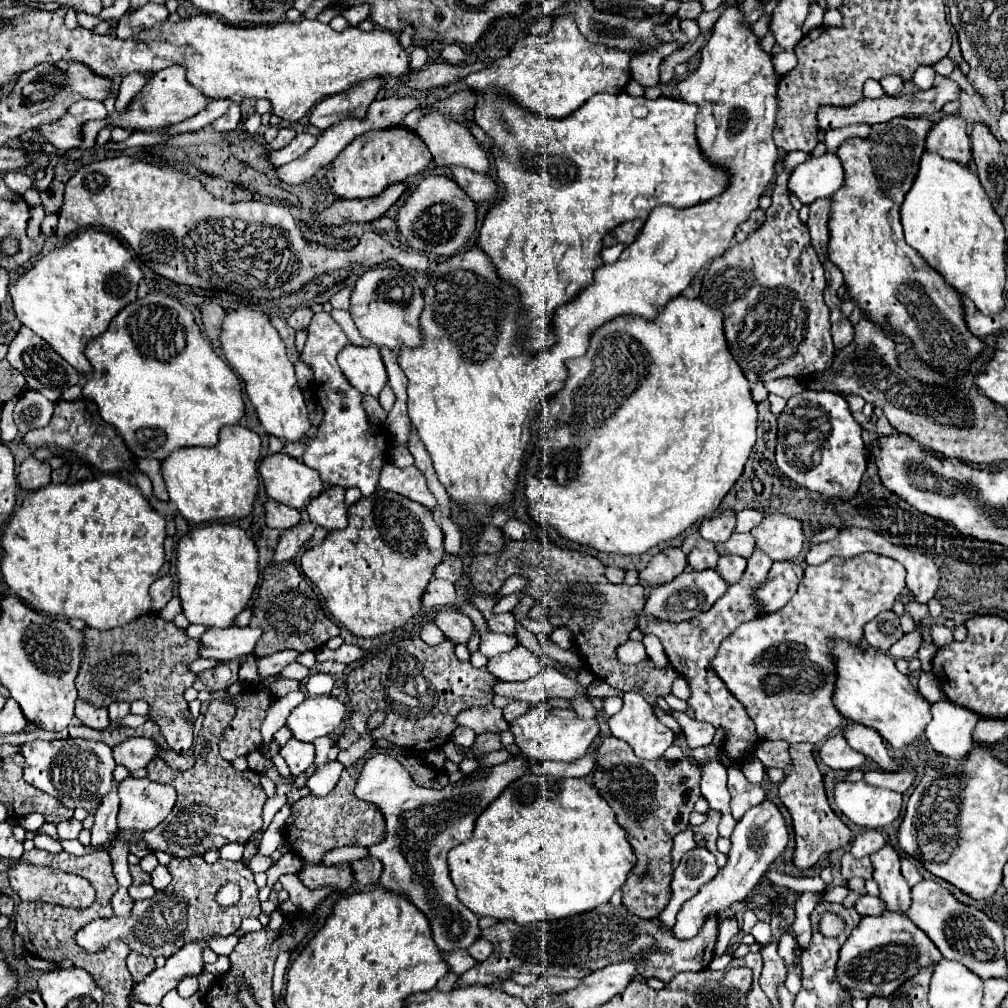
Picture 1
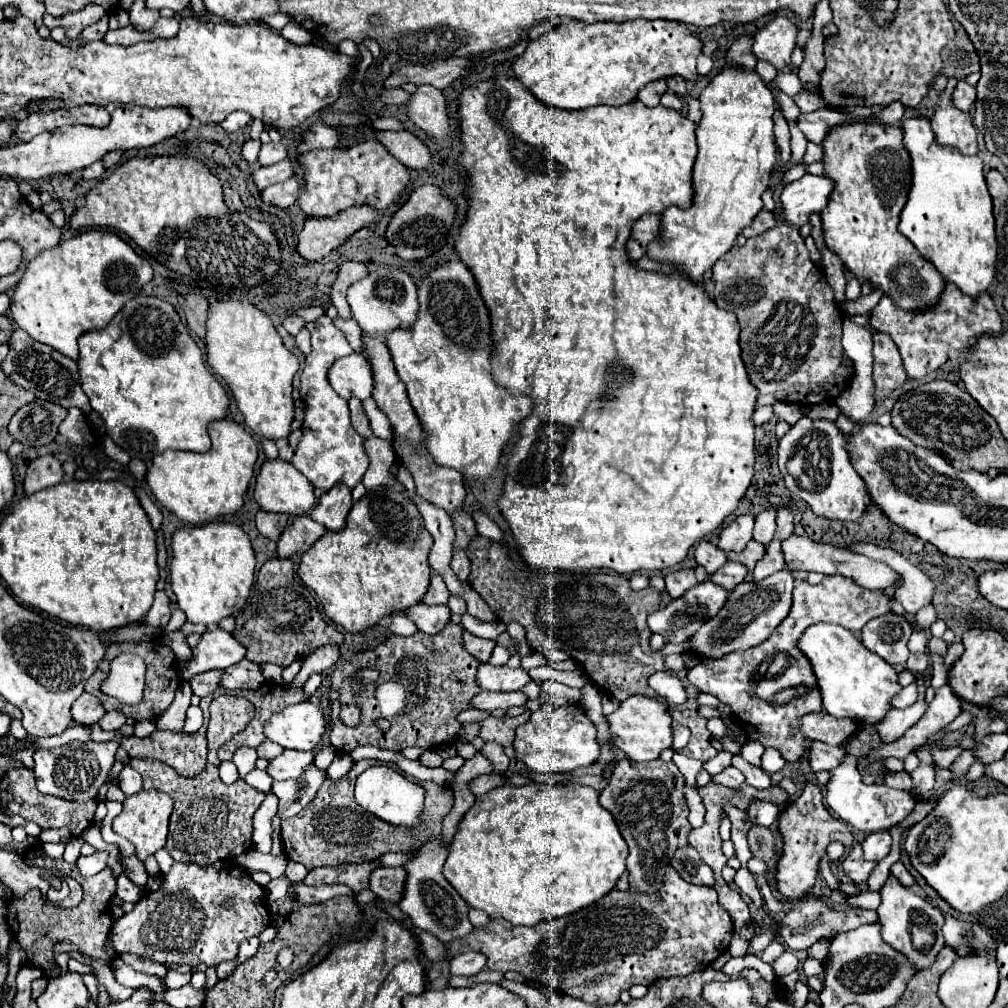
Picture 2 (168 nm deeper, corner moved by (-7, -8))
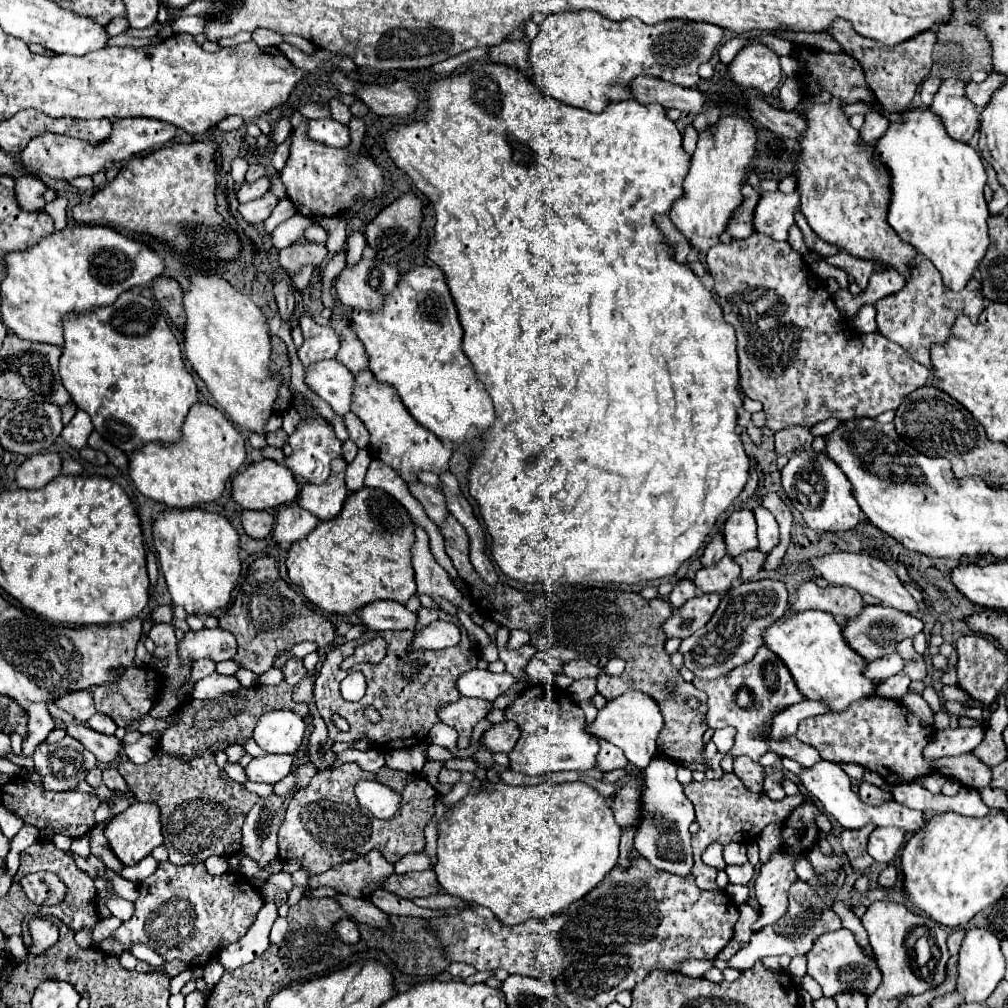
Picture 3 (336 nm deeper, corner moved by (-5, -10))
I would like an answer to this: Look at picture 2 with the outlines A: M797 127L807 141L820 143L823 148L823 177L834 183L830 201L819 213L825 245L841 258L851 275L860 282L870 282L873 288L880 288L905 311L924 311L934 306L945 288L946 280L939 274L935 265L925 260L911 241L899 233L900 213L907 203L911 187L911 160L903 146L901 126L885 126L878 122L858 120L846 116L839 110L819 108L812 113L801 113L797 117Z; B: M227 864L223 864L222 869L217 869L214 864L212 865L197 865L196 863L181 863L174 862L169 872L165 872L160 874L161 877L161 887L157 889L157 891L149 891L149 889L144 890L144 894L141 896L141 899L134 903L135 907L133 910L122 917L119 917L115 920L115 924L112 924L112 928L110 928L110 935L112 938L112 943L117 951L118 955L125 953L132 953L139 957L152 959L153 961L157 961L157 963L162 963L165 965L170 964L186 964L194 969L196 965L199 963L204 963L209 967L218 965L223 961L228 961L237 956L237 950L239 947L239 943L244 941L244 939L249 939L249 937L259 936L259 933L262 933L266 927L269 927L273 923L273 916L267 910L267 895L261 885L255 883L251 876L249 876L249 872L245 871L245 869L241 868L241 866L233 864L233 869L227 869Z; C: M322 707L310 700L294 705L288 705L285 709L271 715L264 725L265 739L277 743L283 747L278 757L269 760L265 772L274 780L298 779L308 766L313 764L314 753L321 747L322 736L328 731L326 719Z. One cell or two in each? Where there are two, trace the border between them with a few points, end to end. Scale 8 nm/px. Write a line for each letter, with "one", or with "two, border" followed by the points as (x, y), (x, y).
A: two, border (857, 119), (836, 124), (825, 135), (820, 144)
B: one
C: two, border (283, 750), (285, 748), (293, 748), (314, 752)

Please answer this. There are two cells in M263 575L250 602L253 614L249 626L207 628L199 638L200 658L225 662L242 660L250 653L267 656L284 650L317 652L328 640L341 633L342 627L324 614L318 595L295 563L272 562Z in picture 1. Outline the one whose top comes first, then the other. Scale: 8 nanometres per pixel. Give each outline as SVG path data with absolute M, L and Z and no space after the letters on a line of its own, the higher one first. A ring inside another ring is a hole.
M272 562L263 575L261 585L257 586L250 602L253 614L249 626L263 632L254 648L256 656L273 655L284 650L317 652L326 646L328 640L341 633L342 627L324 614L318 595L295 563Z
M250 626L207 628L199 638L200 658L217 662L239 661L254 652L262 630Z

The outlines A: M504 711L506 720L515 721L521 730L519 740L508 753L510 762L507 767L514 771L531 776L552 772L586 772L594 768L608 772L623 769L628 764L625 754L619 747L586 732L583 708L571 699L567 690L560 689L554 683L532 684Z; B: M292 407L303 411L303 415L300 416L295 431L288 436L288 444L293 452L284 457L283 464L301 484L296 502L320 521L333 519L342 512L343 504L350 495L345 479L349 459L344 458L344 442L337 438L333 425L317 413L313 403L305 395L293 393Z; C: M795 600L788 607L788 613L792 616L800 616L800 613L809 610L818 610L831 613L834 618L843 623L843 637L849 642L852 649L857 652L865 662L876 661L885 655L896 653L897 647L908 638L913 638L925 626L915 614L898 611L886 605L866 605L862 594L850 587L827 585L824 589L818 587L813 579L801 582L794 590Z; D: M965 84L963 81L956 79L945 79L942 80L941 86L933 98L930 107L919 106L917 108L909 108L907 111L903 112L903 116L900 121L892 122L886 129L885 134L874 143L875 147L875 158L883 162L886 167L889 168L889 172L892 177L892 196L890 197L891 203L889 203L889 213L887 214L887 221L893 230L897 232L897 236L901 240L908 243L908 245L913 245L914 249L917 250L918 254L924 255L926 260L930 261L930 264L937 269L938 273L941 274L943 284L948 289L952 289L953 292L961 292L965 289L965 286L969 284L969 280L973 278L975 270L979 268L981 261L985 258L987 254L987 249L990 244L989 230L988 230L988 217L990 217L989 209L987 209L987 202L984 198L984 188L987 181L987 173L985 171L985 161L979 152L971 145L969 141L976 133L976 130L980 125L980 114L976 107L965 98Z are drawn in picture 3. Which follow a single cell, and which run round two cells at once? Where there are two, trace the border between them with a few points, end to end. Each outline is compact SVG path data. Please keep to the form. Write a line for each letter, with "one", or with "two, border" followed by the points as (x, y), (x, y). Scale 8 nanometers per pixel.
A: two, border (598, 738), (599, 749), (595, 757), (595, 767)
B: two, border (343, 458), (336, 459), (331, 464), (330, 474), (323, 483), (304, 483), (301, 485)
C: two, border (866, 605), (858, 615), (844, 622)
D: two, border (930, 107), (933, 114), (941, 122), (944, 130), (952, 138), (968, 144)

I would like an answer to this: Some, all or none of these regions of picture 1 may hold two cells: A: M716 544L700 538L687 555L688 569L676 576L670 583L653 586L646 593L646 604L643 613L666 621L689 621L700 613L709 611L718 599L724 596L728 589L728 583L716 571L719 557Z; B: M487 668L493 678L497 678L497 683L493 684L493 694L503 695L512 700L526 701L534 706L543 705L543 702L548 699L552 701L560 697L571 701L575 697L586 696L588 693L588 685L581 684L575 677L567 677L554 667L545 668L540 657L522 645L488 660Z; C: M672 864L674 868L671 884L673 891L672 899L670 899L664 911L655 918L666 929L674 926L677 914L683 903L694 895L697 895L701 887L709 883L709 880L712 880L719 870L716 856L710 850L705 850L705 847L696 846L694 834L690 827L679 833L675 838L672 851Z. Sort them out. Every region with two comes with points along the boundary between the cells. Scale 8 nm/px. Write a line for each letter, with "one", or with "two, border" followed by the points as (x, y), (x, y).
A: two, border (715, 568), (706, 568), (704, 570), (688, 569)
B: two, border (545, 668), (526, 680), (497, 680)
C: two, border (695, 846), (679, 859), (674, 869)

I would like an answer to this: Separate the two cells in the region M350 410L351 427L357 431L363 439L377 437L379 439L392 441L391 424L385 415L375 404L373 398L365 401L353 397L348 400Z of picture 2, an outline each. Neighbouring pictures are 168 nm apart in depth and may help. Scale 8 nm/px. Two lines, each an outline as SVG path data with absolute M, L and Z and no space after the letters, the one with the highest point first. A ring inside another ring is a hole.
M353 397L348 400L348 409L350 410L350 421L351 427L357 431L359 436L363 437L363 439L367 437L373 437L373 433L371 433L371 427L369 427L369 420L367 419L367 415L363 413L363 401L359 401L359 399Z
M373 398L367 399L362 402L363 413L367 415L369 420L369 427L371 427L371 433L379 439L392 441L393 435L391 432L391 424L385 415L375 404Z

